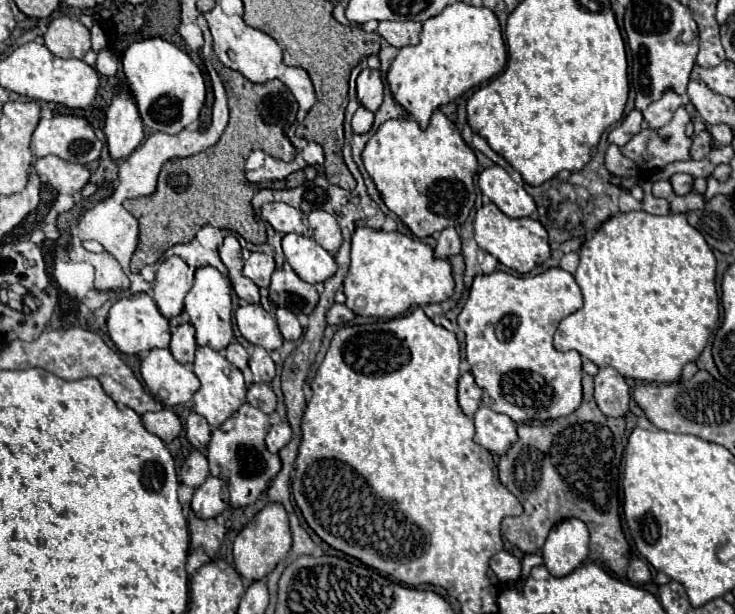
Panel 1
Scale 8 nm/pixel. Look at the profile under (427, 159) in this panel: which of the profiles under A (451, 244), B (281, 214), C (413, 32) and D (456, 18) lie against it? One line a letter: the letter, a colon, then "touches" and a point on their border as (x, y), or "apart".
A: touches (445, 228)
B: apart
C: apart
D: touches (428, 123)

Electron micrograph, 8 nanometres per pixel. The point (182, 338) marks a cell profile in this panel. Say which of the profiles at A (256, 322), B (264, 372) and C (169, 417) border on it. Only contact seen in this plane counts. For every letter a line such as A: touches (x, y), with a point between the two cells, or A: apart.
A: apart
B: apart
C: apart

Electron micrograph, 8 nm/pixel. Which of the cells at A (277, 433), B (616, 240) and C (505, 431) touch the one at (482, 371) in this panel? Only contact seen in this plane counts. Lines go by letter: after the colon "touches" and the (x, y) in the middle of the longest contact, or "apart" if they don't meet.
A: apart
B: touches (565, 317)
C: touches (500, 413)

